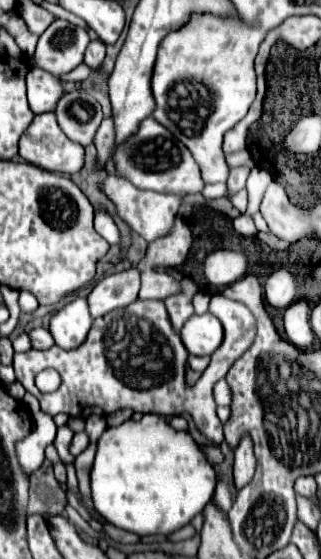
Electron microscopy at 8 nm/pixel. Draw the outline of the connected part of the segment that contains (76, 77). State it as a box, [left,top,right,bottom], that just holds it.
[59,66,91,82]

